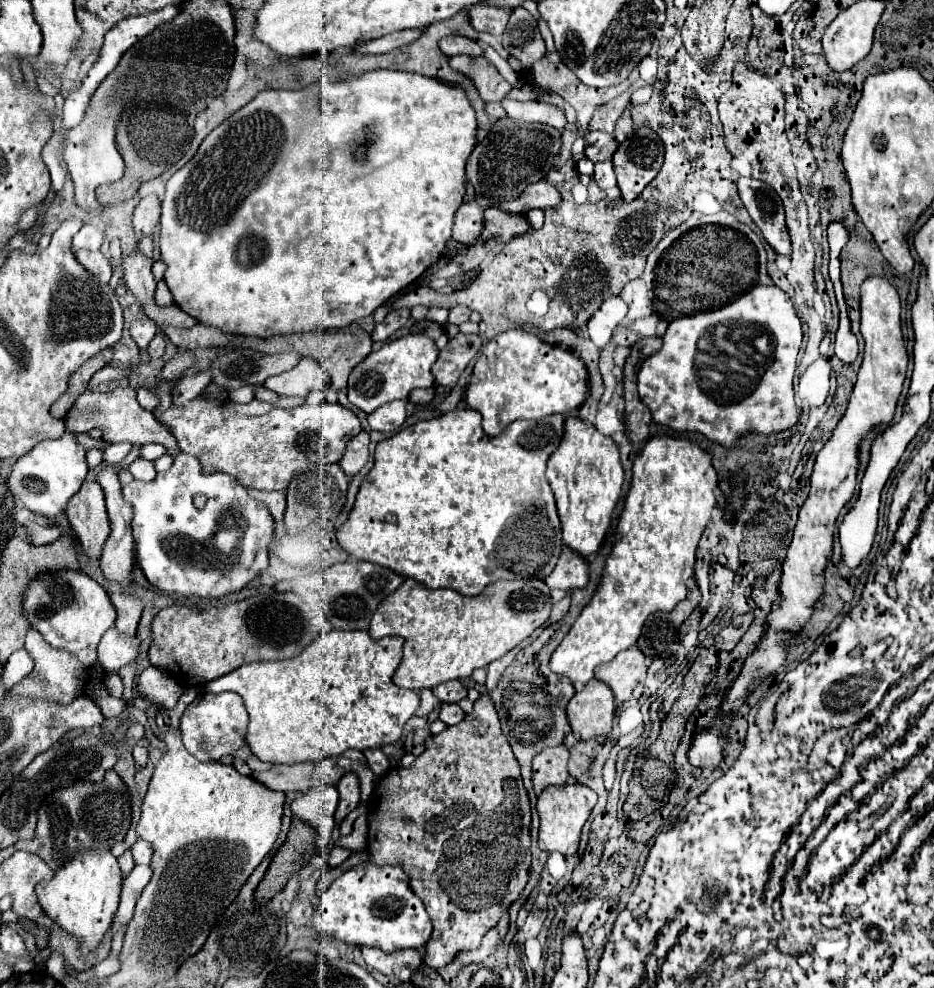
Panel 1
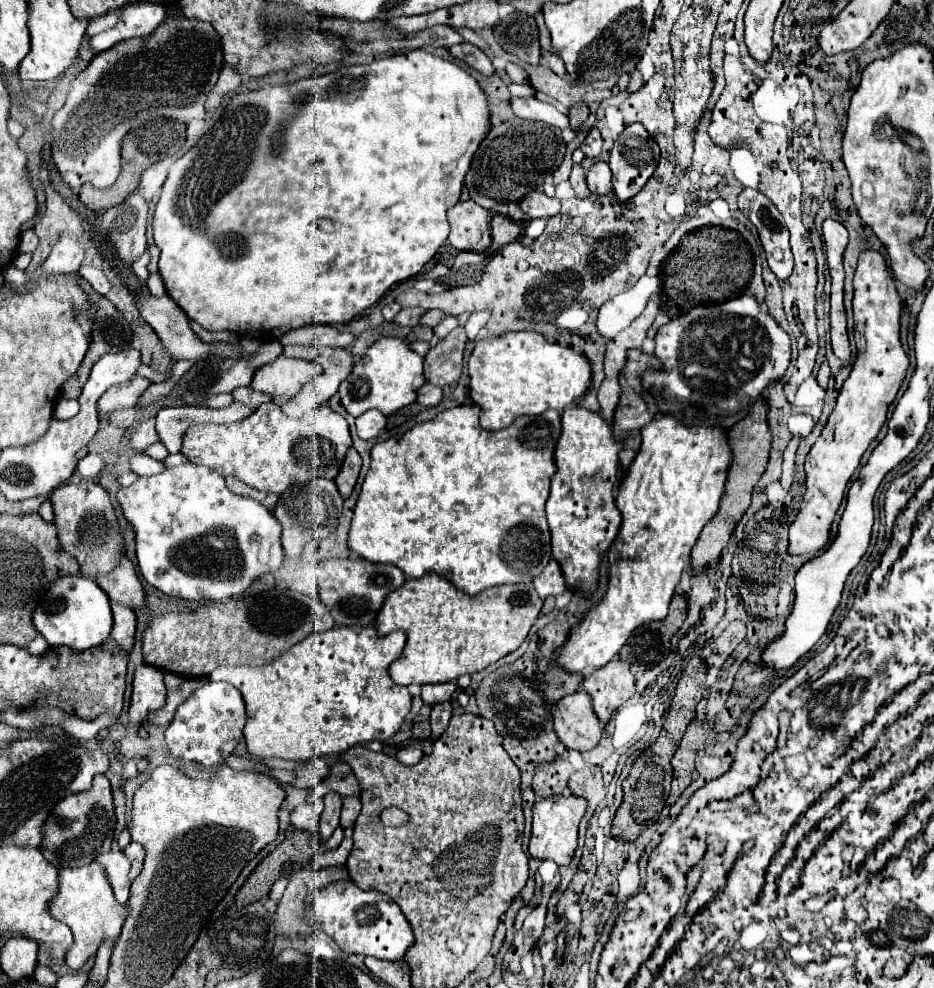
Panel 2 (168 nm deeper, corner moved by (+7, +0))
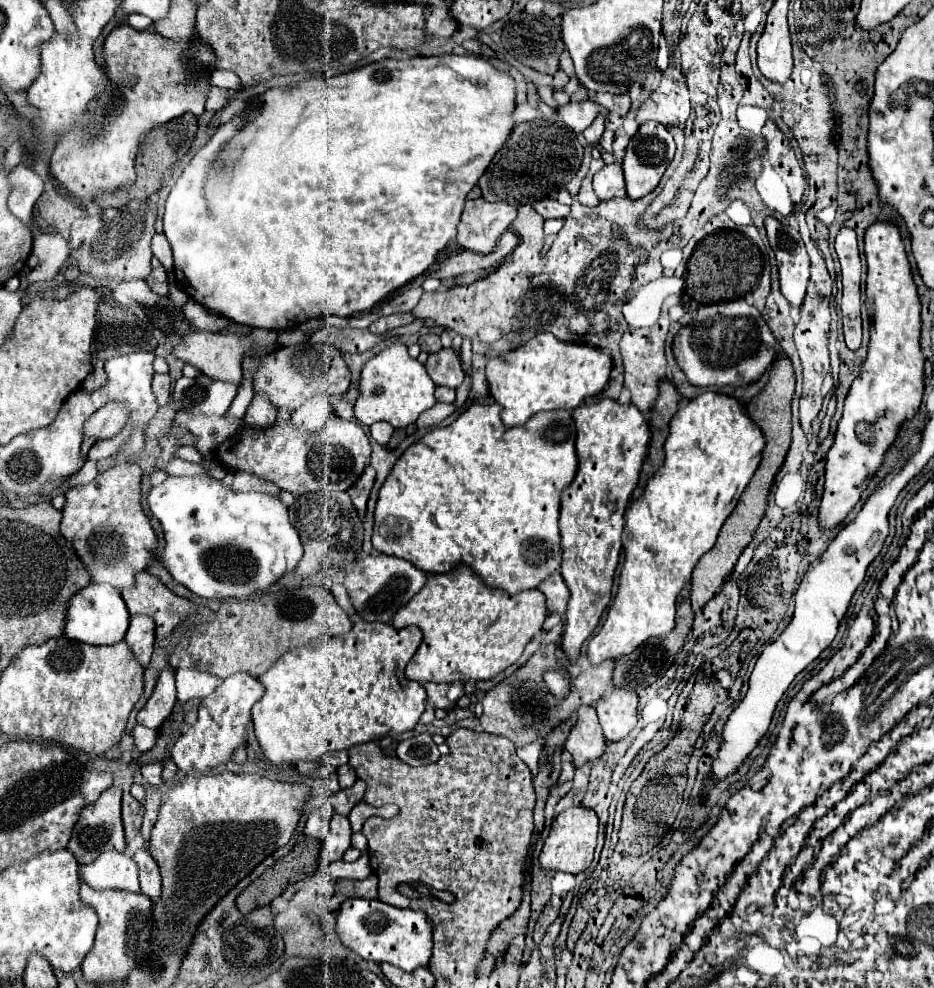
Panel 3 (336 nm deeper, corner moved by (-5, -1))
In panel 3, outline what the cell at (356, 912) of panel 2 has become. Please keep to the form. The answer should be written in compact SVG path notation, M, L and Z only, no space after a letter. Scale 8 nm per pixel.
M348 898L342 902L338 910L338 936L342 944L364 960L372 962L388 962L406 972L426 966L432 950L432 928L426 922L424 912L416 912L412 908L396 908L382 900L368 898Z

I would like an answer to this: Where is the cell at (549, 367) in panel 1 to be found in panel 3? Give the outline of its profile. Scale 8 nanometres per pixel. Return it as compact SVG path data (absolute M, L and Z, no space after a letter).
M544 332L536 334L524 346L506 354L490 358L486 364L486 380L492 398L502 406L504 426L522 426L532 414L540 410L568 410L572 412L586 398L598 396L610 378L612 360L600 348L586 344L560 342L556 336Z

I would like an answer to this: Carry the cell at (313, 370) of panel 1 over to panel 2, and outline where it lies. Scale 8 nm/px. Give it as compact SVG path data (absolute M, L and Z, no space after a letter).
M278 355L276 361L256 369L252 377L252 389L268 393L272 403L282 409L282 405L294 398L294 395L320 375L320 365L306 359L288 359Z

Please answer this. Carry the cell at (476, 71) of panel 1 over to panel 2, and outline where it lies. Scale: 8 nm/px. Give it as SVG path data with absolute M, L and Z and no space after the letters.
M460 43L460 45L452 45L450 47L450 53L462 61L466 61L470 67L474 67L476 71L480 71L482 75L492 75L494 69L492 69L492 63L490 59L474 45L470 43Z

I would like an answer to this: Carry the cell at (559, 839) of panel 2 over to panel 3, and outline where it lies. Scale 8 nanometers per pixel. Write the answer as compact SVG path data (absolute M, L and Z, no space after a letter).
M570 806L564 812L560 812L550 826L550 832L544 840L542 852L540 852L540 866L544 870L562 870L570 874L584 872L592 858L596 848L596 832L598 832L598 816L592 808L586 806Z

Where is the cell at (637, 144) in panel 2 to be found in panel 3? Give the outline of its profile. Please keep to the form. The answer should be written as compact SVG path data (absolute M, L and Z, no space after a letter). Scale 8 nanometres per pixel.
M650 120L638 128L638 132L630 138L630 144L626 146L626 156L622 162L624 178L626 178L626 190L628 190L628 196L632 200L644 198L646 194L650 194L660 184L666 166L674 158L674 150L676 150L676 144L674 144L670 132L662 124Z

